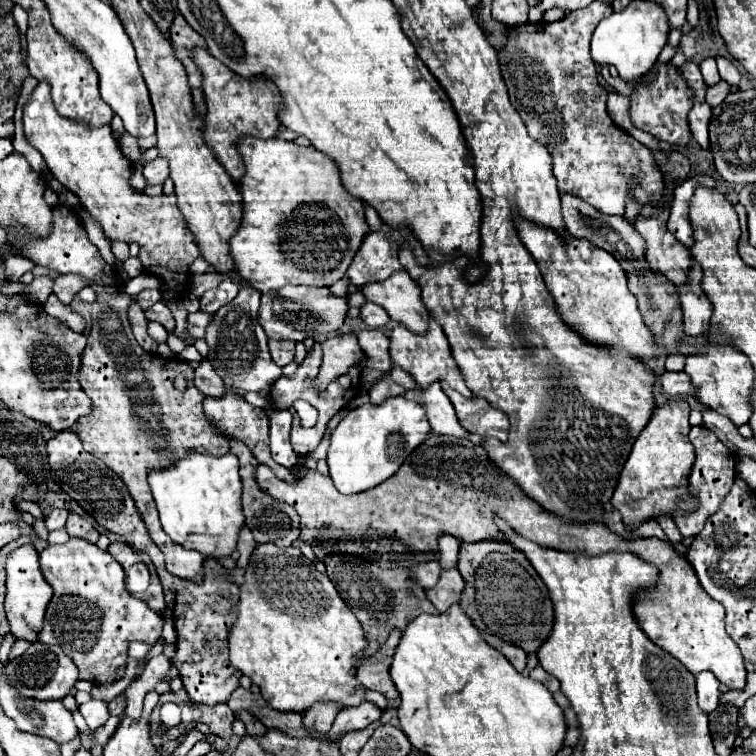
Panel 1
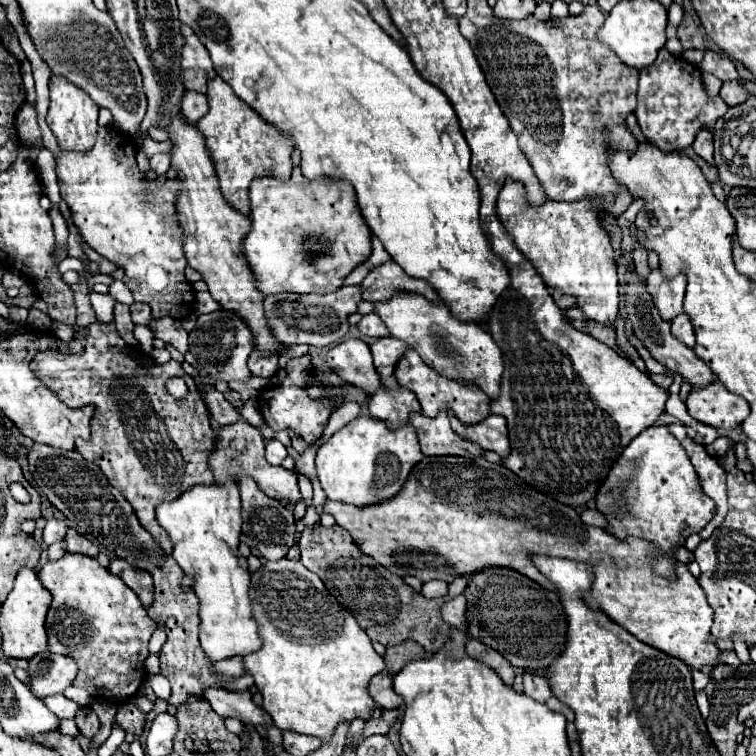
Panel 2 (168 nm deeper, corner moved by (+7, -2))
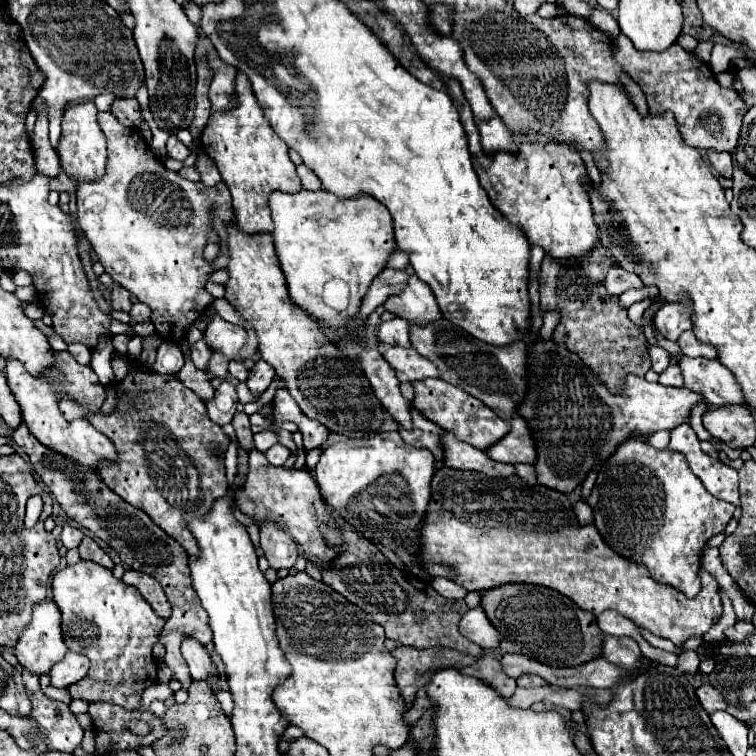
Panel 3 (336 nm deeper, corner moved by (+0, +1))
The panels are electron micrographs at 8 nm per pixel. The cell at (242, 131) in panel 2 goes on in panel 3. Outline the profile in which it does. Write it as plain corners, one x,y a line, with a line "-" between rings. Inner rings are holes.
237,72
237,102
237,108
229,112
217,112
209,118
201,136
201,146
207,156
217,164
219,174
233,196
235,222
241,232
273,232
269,194
275,190
295,194
301,190
301,180
295,172
295,164
287,154
287,144
271,128
263,108
259,106
251,90
251,82
243,72

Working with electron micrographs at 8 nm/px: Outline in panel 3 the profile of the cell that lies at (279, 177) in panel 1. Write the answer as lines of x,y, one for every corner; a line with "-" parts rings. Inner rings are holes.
301,190
297,194
283,194
273,192
269,196
271,216
275,222
273,240
275,250
281,262
281,270
287,278
287,288
291,294
291,300
309,312
313,318
321,320
327,328
339,330
349,328
349,338
365,338
365,322
355,324
355,318
359,316
361,300
365,298
373,278
385,270
389,256
397,250
395,246
395,234
393,234
393,220
389,210
377,202
371,196
357,196
353,200
343,200
327,190

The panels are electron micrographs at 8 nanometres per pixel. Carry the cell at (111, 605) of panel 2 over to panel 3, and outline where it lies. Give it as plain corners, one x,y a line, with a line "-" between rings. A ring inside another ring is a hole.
81,560
75,566
67,566
57,572
53,578
53,600
63,616
63,638
69,650
85,654
91,660
89,674
79,682
67,688
71,698
79,698
85,702
111,702
123,706
127,710
135,710
141,704
141,694
145,688
157,682
157,664
151,654
153,644
159,640
159,632
163,628
163,620
153,612
153,608
139,596
137,588
131,588
117,580
111,570

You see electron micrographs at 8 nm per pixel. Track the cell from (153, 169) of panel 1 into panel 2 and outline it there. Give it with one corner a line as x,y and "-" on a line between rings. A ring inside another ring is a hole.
158,153
150,159
150,169
158,175
164,175
170,169
170,155
168,153

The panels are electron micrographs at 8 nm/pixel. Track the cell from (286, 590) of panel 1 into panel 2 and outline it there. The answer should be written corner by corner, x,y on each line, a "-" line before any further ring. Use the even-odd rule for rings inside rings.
260,567
250,577
250,599
262,647
244,655
244,669
254,677
254,685
264,699
262,707
270,713
276,727
316,735
324,741
340,721
352,721
356,717
370,719
376,703
366,687
384,669
384,659
374,651
372,641
356,619
328,593
320,577
312,571
308,571
308,577
300,577
294,571
268,571

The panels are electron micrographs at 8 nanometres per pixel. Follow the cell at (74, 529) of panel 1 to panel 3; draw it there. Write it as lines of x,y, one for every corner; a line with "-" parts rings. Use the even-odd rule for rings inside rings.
89,536
83,538
83,544
79,546
79,552
81,552
83,560
91,560
95,564
101,564
101,566
109,568
109,570
113,568
113,560
109,558
109,554
103,548
99,548
99,544

